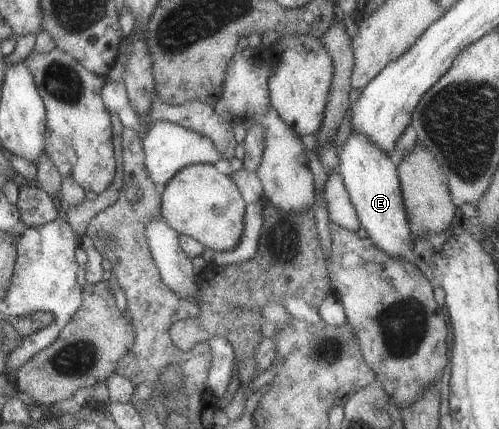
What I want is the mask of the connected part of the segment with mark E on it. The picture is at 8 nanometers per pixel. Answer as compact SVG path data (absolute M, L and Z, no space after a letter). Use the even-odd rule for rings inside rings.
M351 131L339 148L339 174L348 192L349 200L371 244L391 258L406 260L407 251L413 249L414 237L409 230L401 186L397 176L396 161L363 134Z

